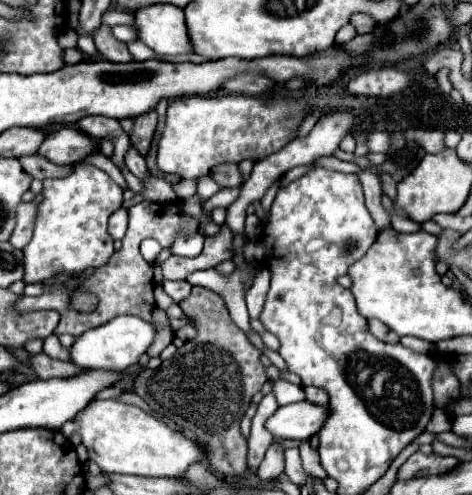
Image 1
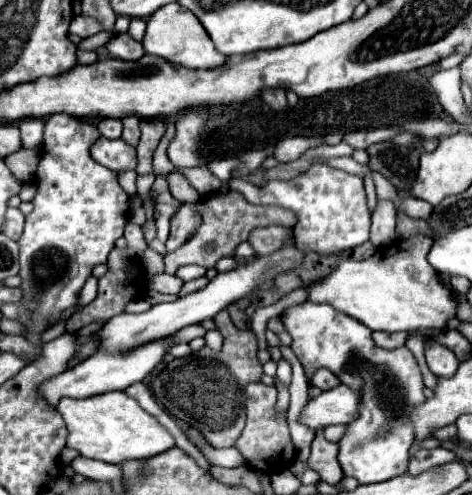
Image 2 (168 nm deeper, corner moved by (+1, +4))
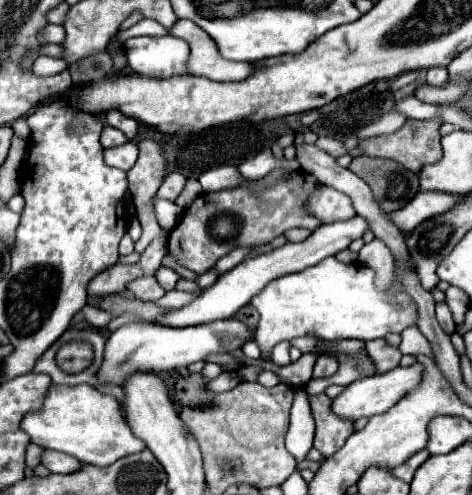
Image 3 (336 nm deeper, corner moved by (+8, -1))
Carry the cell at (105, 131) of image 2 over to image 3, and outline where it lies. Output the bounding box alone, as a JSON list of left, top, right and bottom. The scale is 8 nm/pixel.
[100,125,126,149]

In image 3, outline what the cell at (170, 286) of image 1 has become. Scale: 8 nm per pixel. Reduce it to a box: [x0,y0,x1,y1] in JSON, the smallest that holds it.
[128,275,164,301]

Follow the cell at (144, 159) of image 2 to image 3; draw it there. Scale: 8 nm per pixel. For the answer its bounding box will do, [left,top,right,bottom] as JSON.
[128,137,166,253]

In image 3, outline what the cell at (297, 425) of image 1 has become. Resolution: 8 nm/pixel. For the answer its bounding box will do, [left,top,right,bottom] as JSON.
[332,363,422,421]

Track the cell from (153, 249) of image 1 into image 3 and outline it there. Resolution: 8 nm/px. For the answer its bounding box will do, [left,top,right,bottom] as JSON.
[154,201,182,231]

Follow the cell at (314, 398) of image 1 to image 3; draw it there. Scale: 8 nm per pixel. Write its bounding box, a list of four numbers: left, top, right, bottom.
[312,355,338,379]

